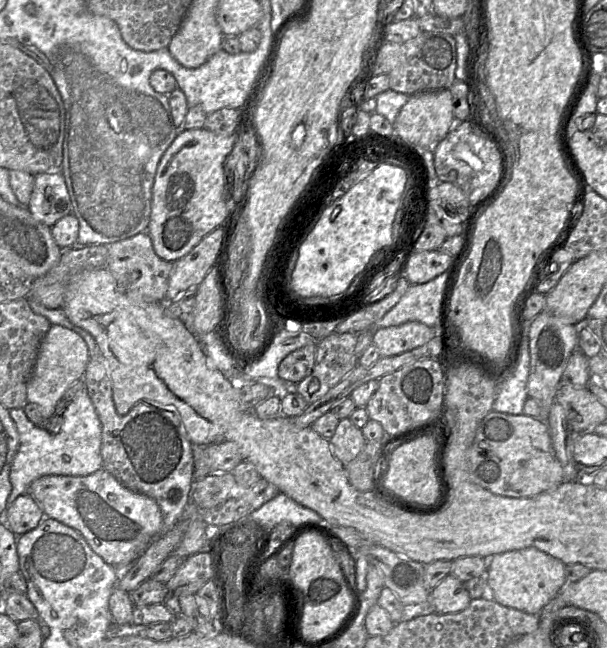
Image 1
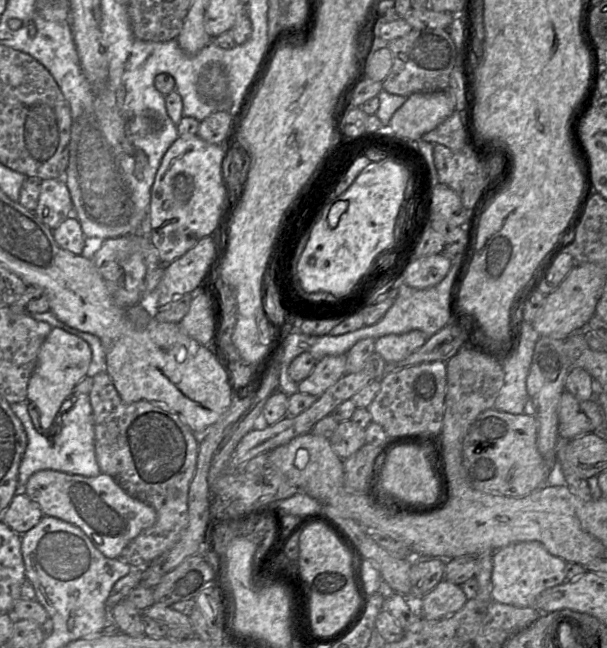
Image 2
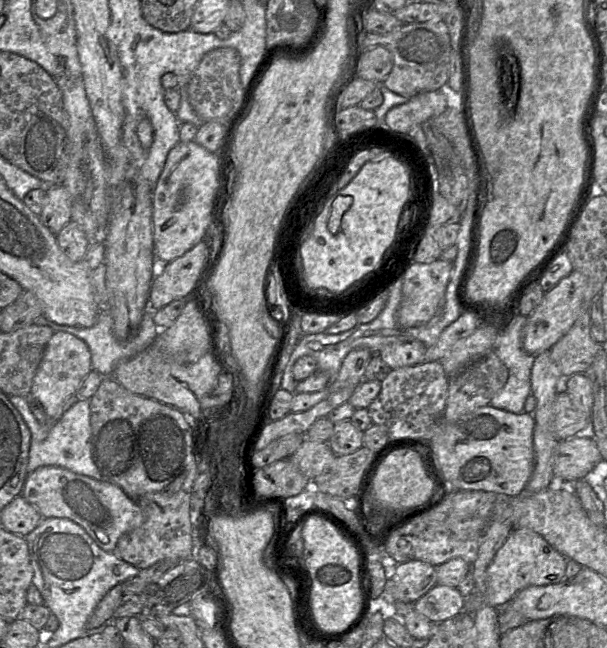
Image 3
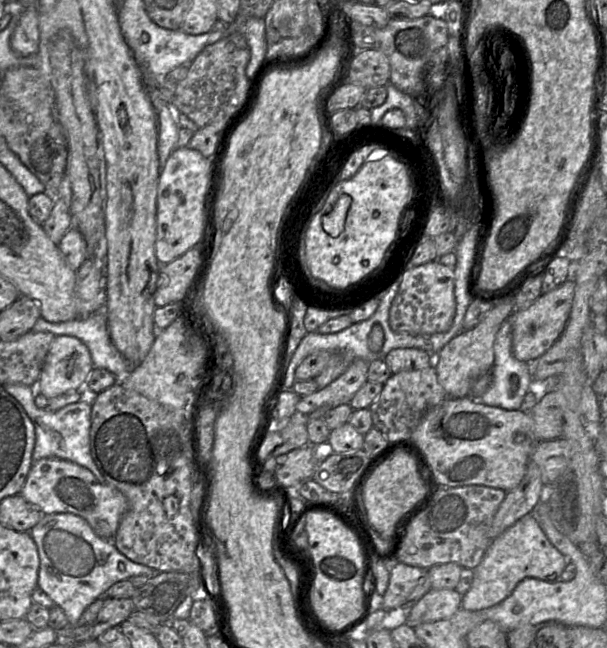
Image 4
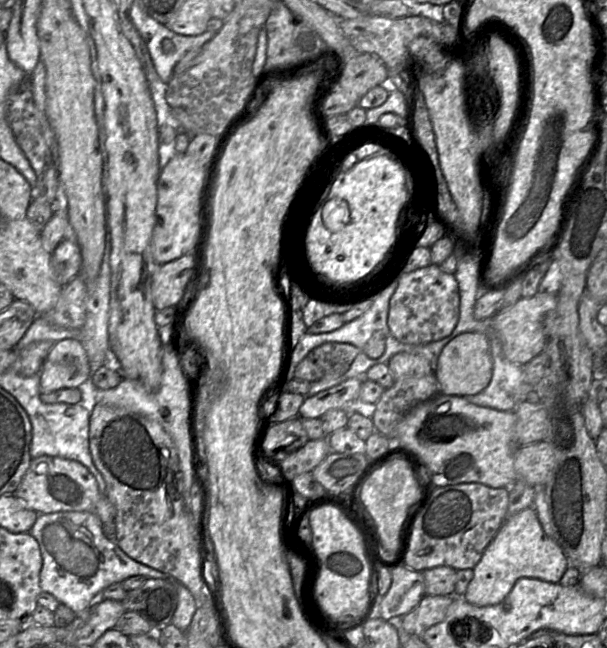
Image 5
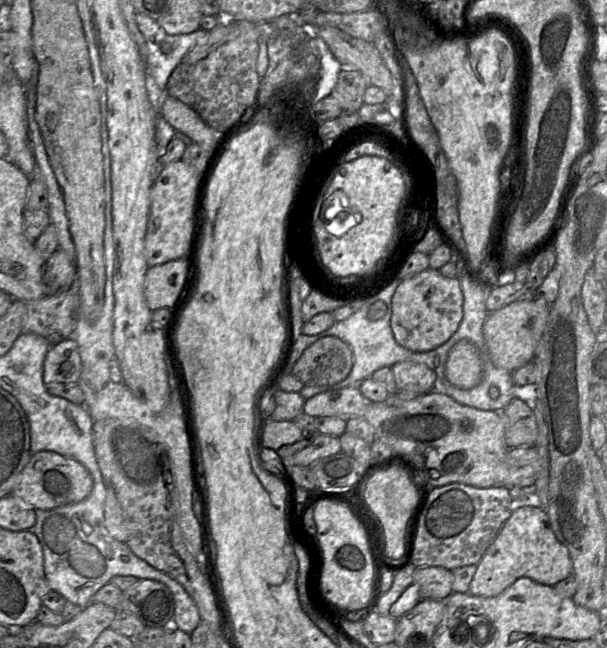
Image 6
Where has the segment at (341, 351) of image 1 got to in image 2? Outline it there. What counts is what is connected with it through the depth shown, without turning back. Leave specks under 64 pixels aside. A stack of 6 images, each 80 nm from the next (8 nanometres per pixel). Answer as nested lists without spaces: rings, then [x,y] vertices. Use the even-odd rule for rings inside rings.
[[[346,354],[327,355],[318,360],[310,375],[299,382],[298,392],[321,396],[346,374]]]

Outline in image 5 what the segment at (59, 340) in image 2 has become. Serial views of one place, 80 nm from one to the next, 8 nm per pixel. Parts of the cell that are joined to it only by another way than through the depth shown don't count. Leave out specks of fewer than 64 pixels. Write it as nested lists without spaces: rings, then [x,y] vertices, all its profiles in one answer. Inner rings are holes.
[[[62,339],[50,350],[40,371],[40,392],[77,388],[91,376],[87,353],[80,341]]]

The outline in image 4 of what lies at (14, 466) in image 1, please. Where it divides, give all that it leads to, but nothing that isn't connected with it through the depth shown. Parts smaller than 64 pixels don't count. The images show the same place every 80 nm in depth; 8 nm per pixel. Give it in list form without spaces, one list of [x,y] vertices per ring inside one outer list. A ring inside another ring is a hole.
[[[7,383],[3,388],[24,408],[35,428],[35,443],[32,452],[33,462],[42,458],[58,458],[74,462],[87,468],[99,483],[105,479],[98,470],[90,450],[91,405],[85,402],[68,404],[57,411],[38,408],[34,402],[32,388],[24,384]]]

